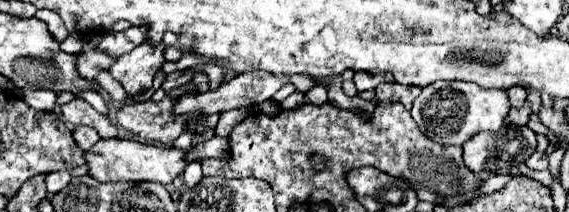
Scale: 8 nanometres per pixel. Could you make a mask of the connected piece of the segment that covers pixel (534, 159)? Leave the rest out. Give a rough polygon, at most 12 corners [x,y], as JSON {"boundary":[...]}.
{"boundary":[[533,152],[525,160],[529,170],[547,170],[547,156]]}

